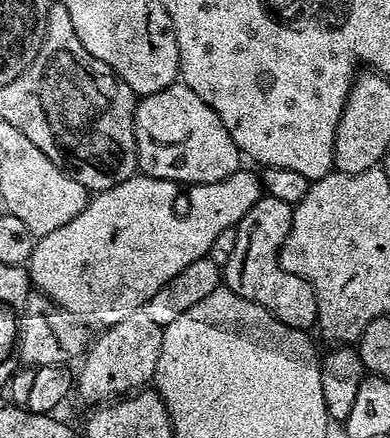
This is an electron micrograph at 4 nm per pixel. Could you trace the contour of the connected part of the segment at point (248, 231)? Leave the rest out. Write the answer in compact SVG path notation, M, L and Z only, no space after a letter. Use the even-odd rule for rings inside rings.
M262 195L256 206L252 206L252 210L248 210L248 214L244 214L238 223L236 247L232 250L232 258L228 258L224 265L224 284L240 294L240 298L248 298L248 302L271 312L280 322L293 328L310 330L318 323L316 294L304 278L288 274L288 270L284 270L278 261L278 252L282 249L284 238L288 238L293 217L291 204Z

